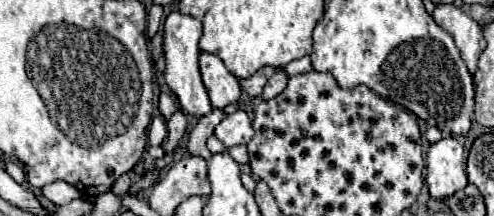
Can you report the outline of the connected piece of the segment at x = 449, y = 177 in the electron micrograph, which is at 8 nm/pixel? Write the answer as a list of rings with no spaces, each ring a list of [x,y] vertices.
[[[445,136],[435,144],[431,144],[427,150],[425,162],[427,162],[425,182],[433,198],[443,200],[467,186],[467,172],[463,164],[463,144],[457,138]]]

